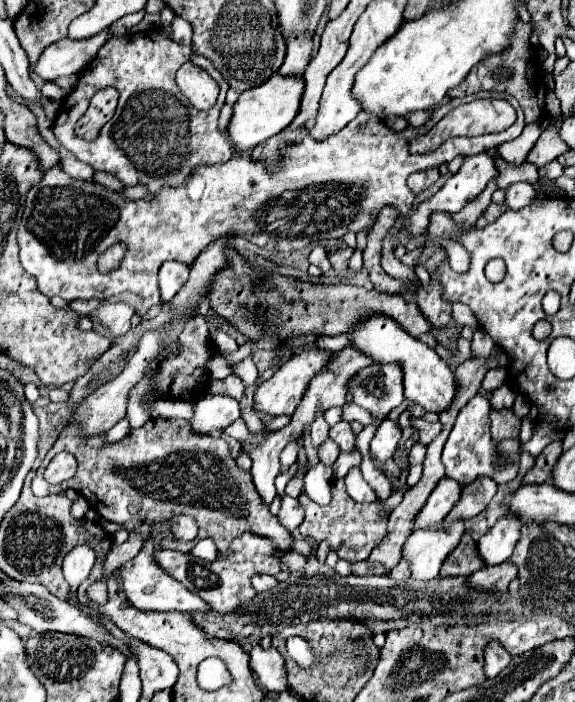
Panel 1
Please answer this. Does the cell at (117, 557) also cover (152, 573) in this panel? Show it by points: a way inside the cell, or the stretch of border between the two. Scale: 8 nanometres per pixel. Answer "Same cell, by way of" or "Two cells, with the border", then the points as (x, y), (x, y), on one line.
Two cells, with the border (117, 572), (119, 568), (123, 567), (123, 564), (132, 560), (141, 551), (144, 541), (149, 537), (151, 526)

